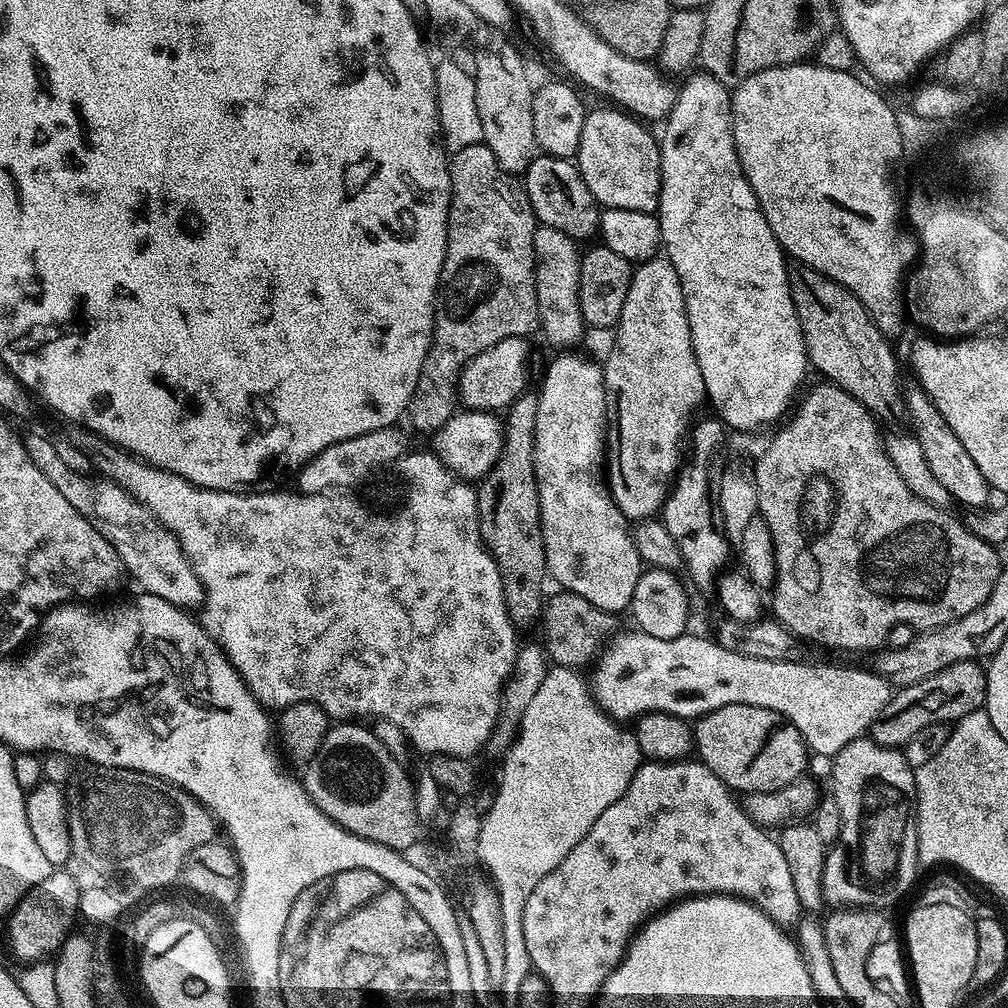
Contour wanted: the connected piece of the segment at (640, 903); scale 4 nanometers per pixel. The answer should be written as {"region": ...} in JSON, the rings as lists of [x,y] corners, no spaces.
{"region":[[[634,780],[630,786],[626,786],[626,794],[614,802],[614,806],[606,806],[602,818],[590,826],[586,838],[562,858],[562,862],[534,890],[530,890],[530,898],[526,898],[526,910],[522,914],[522,934],[526,938],[526,950],[532,959],[533,969],[548,981],[551,995],[560,1000],[584,1000],[587,996],[599,997],[604,983],[613,970],[619,966],[628,951],[628,945],[632,943],[632,937],[652,919],[653,916],[664,911],[673,902],[681,898],[693,896],[735,896],[746,900],[750,904],[767,913],[775,924],[781,926],[796,926],[802,919],[802,909],[798,902],[798,893],[794,891],[794,878],[790,878],[790,866],[786,866],[786,854],[782,854],[779,843],[772,840],[769,833],[762,827],[758,832],[696,832],[696,812],[672,812],[672,804],[668,804],[668,784],[660,784],[660,800],[656,800],[656,780]]]}

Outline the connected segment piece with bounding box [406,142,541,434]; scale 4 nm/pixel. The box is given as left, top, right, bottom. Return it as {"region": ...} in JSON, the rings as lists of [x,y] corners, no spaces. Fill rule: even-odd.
{"region":[[[483,142],[458,150],[451,157],[450,178],[452,201],[448,211],[444,265],[440,271],[440,284],[436,287],[436,324],[432,327],[432,345],[418,374],[418,386],[414,386],[406,413],[406,420],[427,434],[434,434],[456,415],[461,372],[476,355],[511,336],[531,337],[531,332],[541,327],[534,248],[538,221],[521,185],[500,168],[494,154]]]}

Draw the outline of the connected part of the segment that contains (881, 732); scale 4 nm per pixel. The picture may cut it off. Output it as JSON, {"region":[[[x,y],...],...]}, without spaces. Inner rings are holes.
{"region":[[[959,660],[925,680],[903,685],[882,711],[880,719],[872,725],[873,737],[886,738],[892,746],[903,746],[918,730],[941,722],[959,722],[965,716],[979,713],[985,707],[988,678],[983,667],[975,660]]]}

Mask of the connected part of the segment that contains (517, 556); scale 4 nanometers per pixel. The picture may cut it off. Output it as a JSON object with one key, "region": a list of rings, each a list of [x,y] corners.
{"region":[[[523,394],[506,408],[504,445],[496,464],[476,488],[480,519],[480,537],[498,566],[508,617],[518,630],[537,627],[546,603],[544,576],[548,563],[544,553],[544,535],[540,525],[540,499],[534,470],[534,430],[538,414],[535,395]]]}

